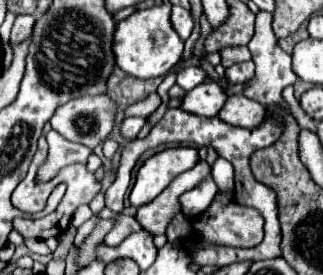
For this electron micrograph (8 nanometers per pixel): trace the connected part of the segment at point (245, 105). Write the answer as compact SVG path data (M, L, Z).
M231 95L225 107L219 111L219 117L229 125L255 129L265 121L267 109L245 95Z

